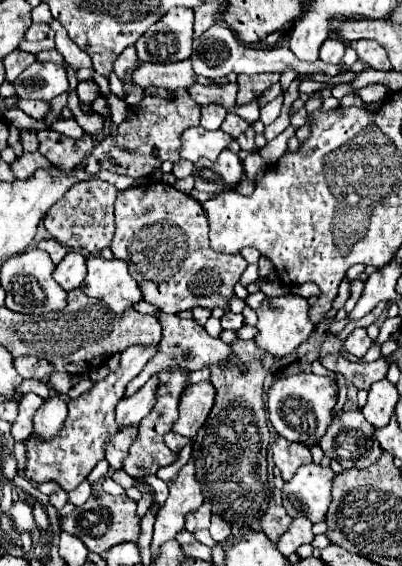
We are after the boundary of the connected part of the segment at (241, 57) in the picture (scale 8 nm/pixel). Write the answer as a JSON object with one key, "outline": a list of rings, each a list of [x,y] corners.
{"outline":[[[217,23],[213,27],[209,27],[199,39],[193,41],[193,53],[191,53],[191,61],[193,61],[193,71],[201,77],[207,79],[215,79],[215,77],[225,77],[227,73],[235,71],[239,73],[282,73],[283,69],[297,69],[299,73],[323,73],[329,77],[335,77],[341,73],[343,65],[327,65],[323,61],[315,61],[315,63],[303,63],[299,59],[291,59],[289,61],[289,47],[273,47],[273,49],[253,49],[249,45],[243,45],[233,31],[229,31],[223,23]]]}

